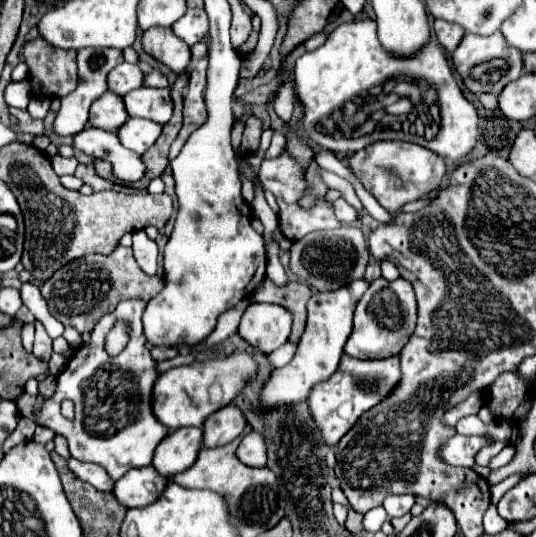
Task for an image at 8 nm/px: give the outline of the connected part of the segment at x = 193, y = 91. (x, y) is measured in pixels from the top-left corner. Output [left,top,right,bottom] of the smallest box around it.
[169,55,209,159]

